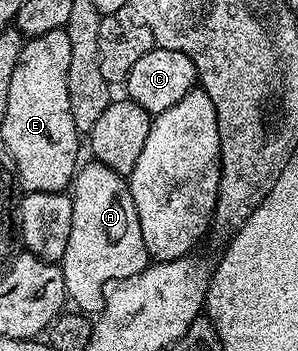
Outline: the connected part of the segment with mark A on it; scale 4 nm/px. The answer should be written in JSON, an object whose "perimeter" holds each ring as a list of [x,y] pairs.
{"perimeter":[[[89,162],[77,171],[70,185],[70,195],[74,218],[70,222],[66,254],[59,261],[64,271],[64,291],[67,299],[71,303],[73,300],[81,313],[96,314],[104,307],[106,289],[137,276],[148,267],[150,257],[142,242],[138,210],[134,210],[134,198],[125,177],[110,170],[110,166]]]}

